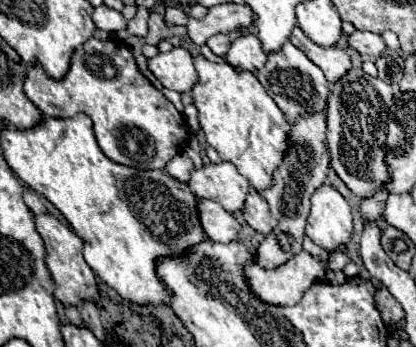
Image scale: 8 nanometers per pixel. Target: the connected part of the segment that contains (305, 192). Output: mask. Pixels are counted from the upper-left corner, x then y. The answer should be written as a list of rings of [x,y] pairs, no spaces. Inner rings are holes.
[[[316,113],[316,115],[308,115],[308,117],[292,121],[290,141],[292,141],[292,149],[286,153],[282,167],[274,173],[272,187],[262,193],[262,197],[270,205],[272,217],[276,217],[276,221],[278,221],[278,227],[272,233],[272,237],[276,237],[274,241],[278,245],[268,253],[266,251],[258,253],[260,267],[264,267],[264,269],[276,269],[276,267],[284,265],[290,257],[294,257],[296,253],[302,251],[304,225],[306,225],[306,217],[308,217],[308,209],[310,209],[310,197],[326,181],[328,169],[330,169],[330,157],[328,157],[328,147],[326,147],[326,115],[324,113]],[[282,235],[290,235],[292,245],[280,245]]]

